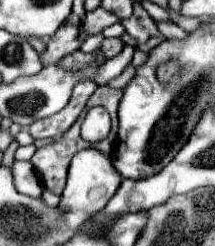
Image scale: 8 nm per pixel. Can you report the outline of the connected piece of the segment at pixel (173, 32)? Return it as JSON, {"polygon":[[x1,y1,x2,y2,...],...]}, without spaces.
{"polygon":[[159,22,157,26,159,26,159,30,161,30,161,34,165,38,181,38,181,36,187,36,187,32,183,28,179,28,177,24,173,24,173,22]]}

